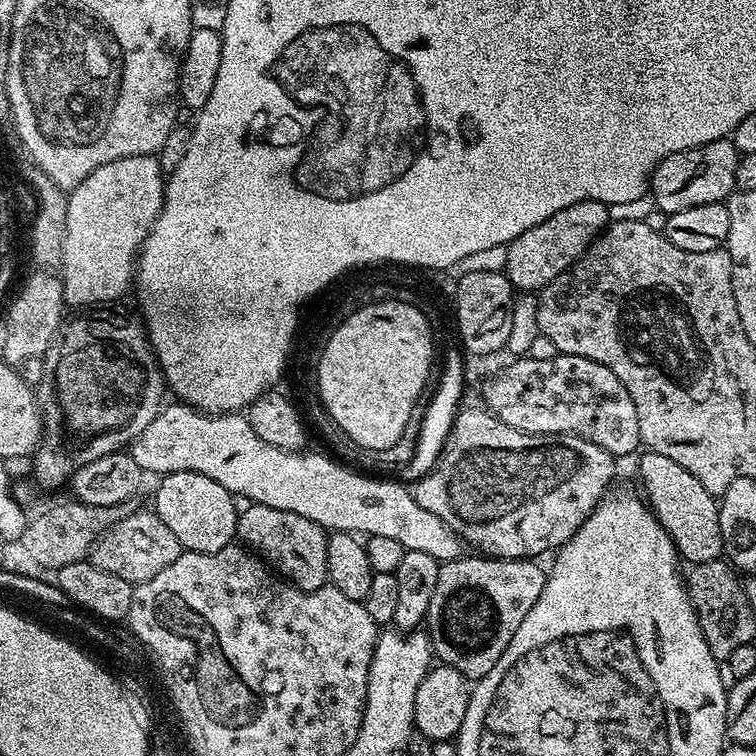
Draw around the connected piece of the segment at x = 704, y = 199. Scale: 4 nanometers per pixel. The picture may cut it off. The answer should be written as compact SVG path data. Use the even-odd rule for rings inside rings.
M725 138L706 142L697 148L682 150L678 154L670 154L653 171L650 181L650 195L661 213L677 212L678 210L690 210L690 206L706 206L707 204L719 204L727 201L735 186L735 170L741 160L741 155L732 145L731 139Z

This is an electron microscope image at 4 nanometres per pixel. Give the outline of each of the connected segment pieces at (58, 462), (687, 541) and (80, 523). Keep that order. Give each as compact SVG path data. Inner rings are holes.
M84 314L77 316L80 316L77 320L68 320L60 328L44 353L42 363L48 372L41 374L40 385L34 388L42 417L43 439L37 444L36 451L31 453L30 476L44 488L60 488L63 484L65 487L72 475L82 470L82 466L127 449L132 440L138 438L150 422L154 422L165 403L164 374L148 342L148 333L139 323L115 324L112 320L87 320Z
M645 451L640 458L638 464L638 472L640 474L640 482L644 490L643 495L646 502L656 520L671 536L671 540L675 543L676 551L679 557L688 564L695 565L704 562L714 561L723 555L724 539L722 538L720 508L717 497L712 496L706 486L695 478L688 470L679 466L678 462L671 461L665 455L657 452Z
M68 498L65 504L56 504L45 510L41 516L33 515L24 531L22 545L24 552L40 568L55 570L70 566L79 560L88 560L92 546L114 522L126 518L134 510L131 503L114 506L90 506L81 500Z

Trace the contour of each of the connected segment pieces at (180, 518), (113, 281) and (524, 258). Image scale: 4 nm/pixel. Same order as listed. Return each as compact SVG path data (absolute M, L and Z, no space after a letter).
M169 472L159 477L154 510L178 538L181 549L190 552L217 552L229 547L236 536L237 501L214 478L193 472Z
M155 155L151 156L127 156L126 158L118 158L114 162L106 162L102 166L98 166L90 175L85 178L81 184L67 193L68 209L66 210L65 222L65 238L62 269L63 290L64 290L64 303L65 305L80 308L76 310L84 310L87 304L108 304L111 300L116 300L124 291L129 291L130 285L134 280L134 257L137 255L138 249L148 234L149 228L152 223L156 221L156 215L160 213L162 202L164 201L164 186L166 183L165 173L160 171L160 162Z
M597 200L574 202L574 206L566 206L566 210L558 210L558 214L550 214L546 222L530 226L526 234L520 234L508 243L503 253L502 271L517 293L539 293L540 289L554 282L558 274L568 271L584 253L585 247L593 244L609 223L607 204L601 204Z

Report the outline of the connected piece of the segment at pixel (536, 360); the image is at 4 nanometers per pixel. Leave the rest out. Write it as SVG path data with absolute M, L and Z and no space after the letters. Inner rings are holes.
M563 354L534 355L513 359L510 362L513 364L506 365L493 380L485 382L482 404L487 411L519 432L529 432L531 436L577 436L594 442L594 446L602 446L602 450L614 458L628 456L635 448L641 447L634 398L630 398L630 394L626 394L626 386L614 378L614 370L606 370L606 366L590 358Z

